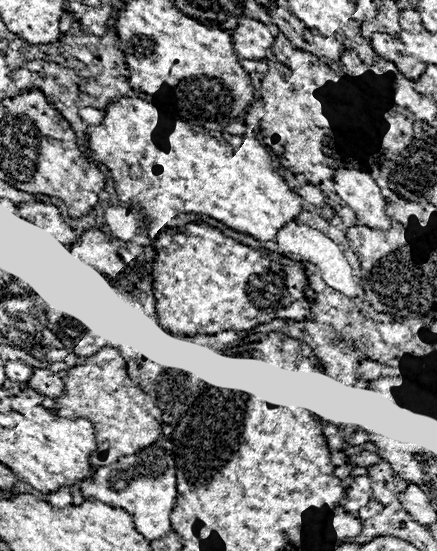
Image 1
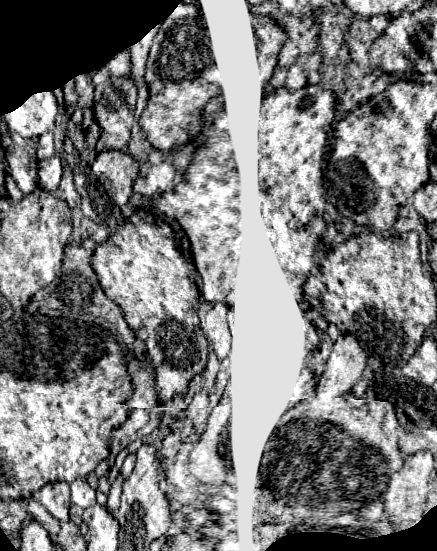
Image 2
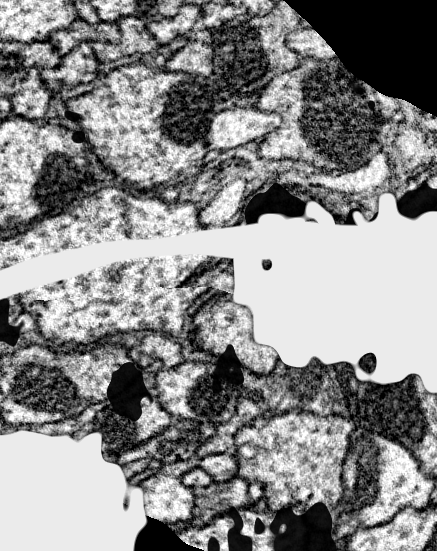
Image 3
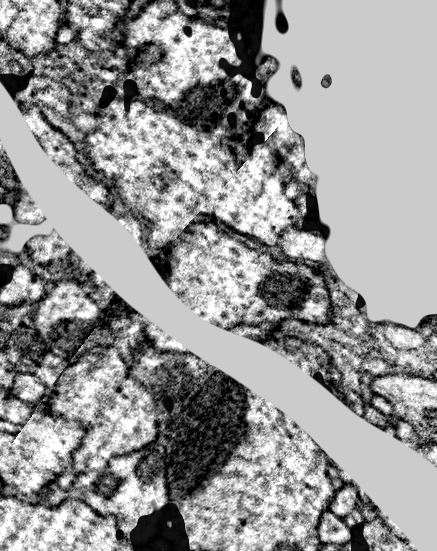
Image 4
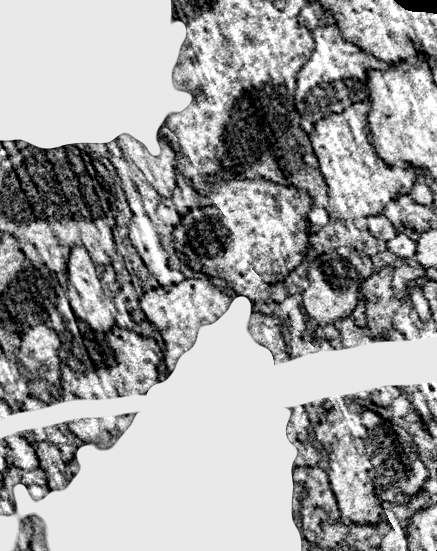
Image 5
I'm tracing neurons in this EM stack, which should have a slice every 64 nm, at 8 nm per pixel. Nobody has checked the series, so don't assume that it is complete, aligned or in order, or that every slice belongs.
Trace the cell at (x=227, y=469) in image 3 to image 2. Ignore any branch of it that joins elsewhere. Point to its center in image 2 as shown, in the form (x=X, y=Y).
(x=50, y=172)

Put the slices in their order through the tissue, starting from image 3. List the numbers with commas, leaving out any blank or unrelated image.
3, 2, 4, 1, 5

